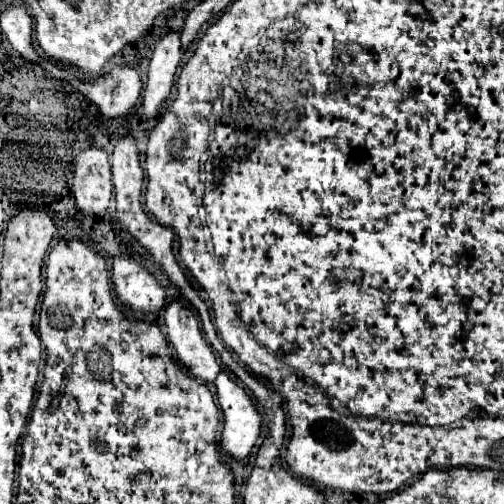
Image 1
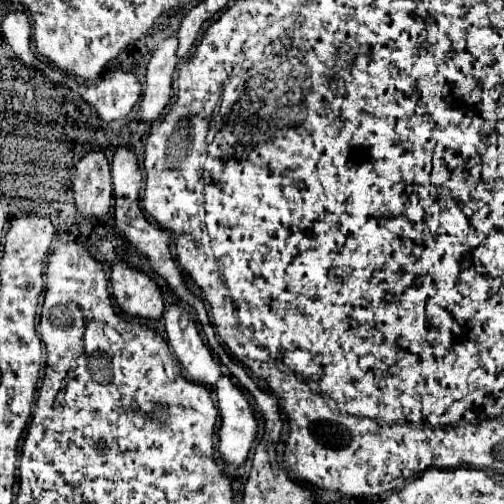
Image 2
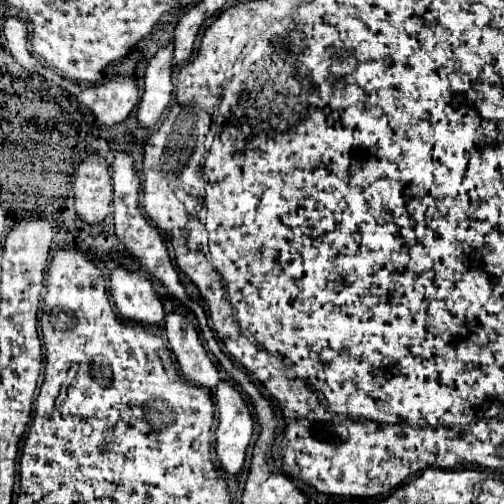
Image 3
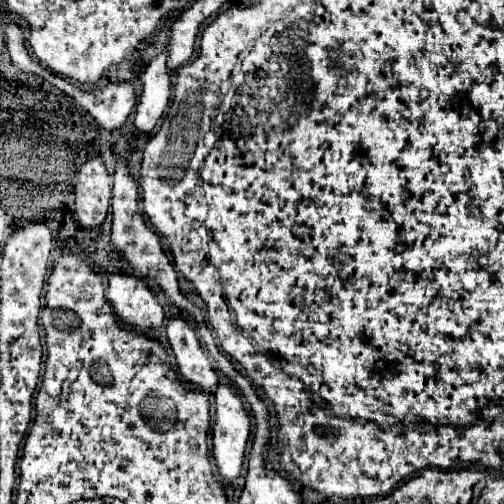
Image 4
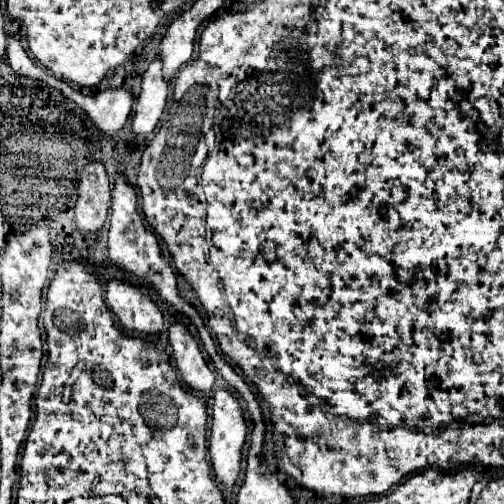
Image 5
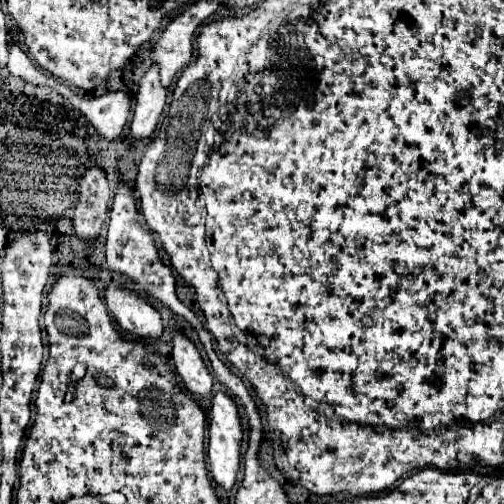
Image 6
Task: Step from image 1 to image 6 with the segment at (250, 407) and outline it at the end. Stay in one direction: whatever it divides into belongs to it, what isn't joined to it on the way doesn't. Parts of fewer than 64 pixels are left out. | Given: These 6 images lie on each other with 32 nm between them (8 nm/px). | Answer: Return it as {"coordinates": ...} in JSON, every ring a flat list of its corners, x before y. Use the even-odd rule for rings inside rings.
{"coordinates":[[216,392,212,398,212,424,210,424,210,436,208,436,208,458,210,458,210,470,214,476,214,482,222,486,224,490,230,490,236,482,238,468,240,468,240,446,244,438,244,426,240,420,238,404,234,398,226,392]]}

